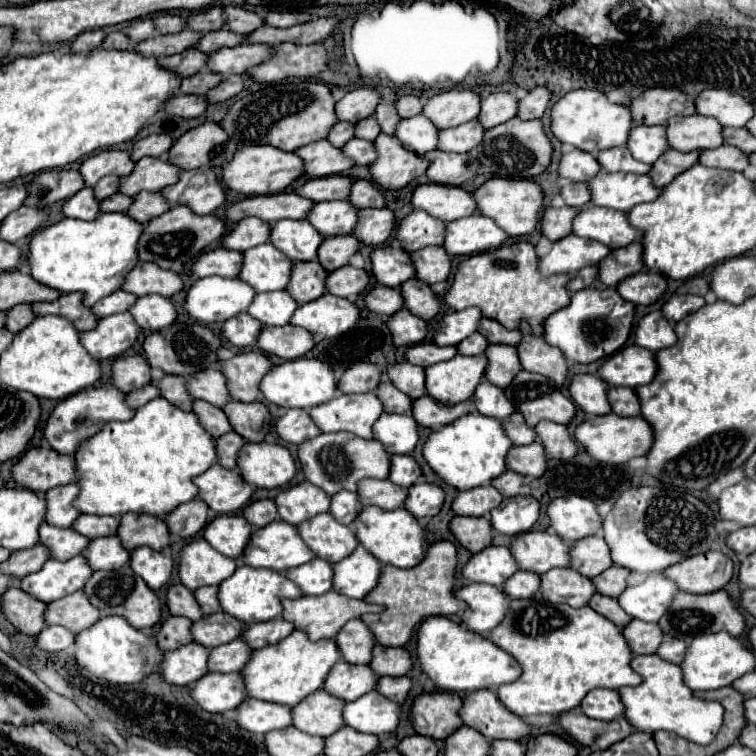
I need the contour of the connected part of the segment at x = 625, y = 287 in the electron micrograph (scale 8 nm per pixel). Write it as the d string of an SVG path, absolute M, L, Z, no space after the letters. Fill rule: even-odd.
M638 272L630 278L624 278L616 286L618 294L632 304L654 304L666 292L666 278L658 272Z

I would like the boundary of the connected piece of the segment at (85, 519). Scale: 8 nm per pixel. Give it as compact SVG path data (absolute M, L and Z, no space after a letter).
M80 514L72 528L76 532L80 532L86 538L98 538L98 536L112 536L116 534L118 528L118 518L114 516L88 516L88 514Z

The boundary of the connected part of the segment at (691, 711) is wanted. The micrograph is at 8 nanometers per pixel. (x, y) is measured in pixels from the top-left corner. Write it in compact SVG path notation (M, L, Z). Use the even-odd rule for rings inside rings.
M652 654L634 656L630 668L642 676L642 684L634 688L622 688L618 694L624 704L624 718L630 720L638 732L654 734L658 730L666 730L696 744L708 744L714 740L714 734L718 734L724 718L722 704L694 698L690 688L682 682L682 670L678 670L676 664L662 662L662 658Z

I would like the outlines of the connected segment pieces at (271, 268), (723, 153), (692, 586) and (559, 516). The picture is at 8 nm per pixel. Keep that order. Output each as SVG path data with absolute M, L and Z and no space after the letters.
M260 244L242 252L242 270L238 278L258 292L284 290L290 278L292 262L274 246Z
M722 144L712 150L702 150L698 156L698 164L708 168L724 168L724 170L742 172L748 166L748 156L734 146Z
M704 552L668 566L662 574L684 592L710 594L722 590L730 582L734 564L722 552Z
M574 494L552 500L546 508L546 516L552 528L534 532L558 534L564 542L576 542L578 538L598 534L602 528L602 518L596 512L596 504Z

